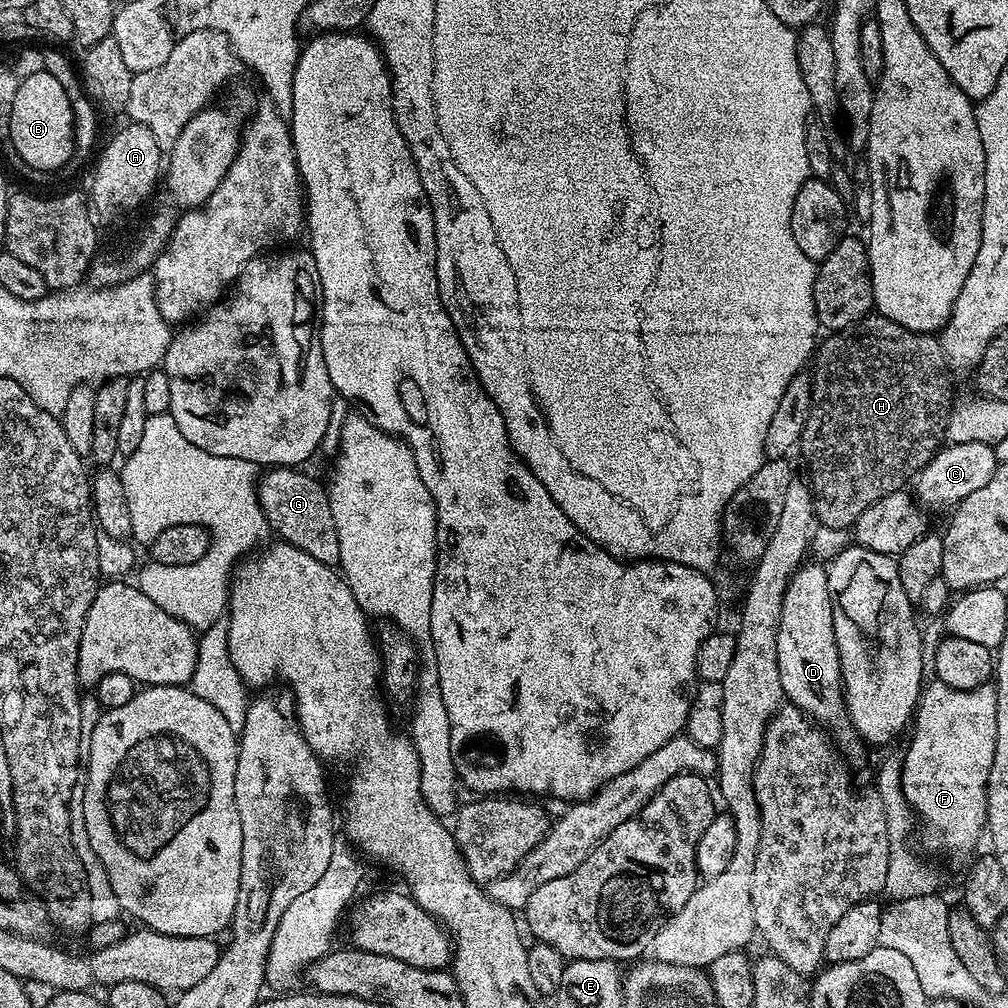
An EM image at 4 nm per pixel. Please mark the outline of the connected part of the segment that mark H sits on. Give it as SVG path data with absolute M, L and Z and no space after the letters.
M869 314L864 316L857 324L852 324L849 328L844 328L841 332L834 332L825 335L822 343L814 353L814 365L816 369L811 369L812 379L812 405L810 406L809 418L806 421L805 429L802 430L798 452L804 455L804 460L808 463L807 475L810 477L810 487L812 497L816 499L816 518L823 527L851 529L857 518L864 510L873 506L880 498L885 498L891 492L896 492L905 487L925 468L936 455L944 440L944 428L948 424L948 416L952 413L954 399L952 400L952 376L950 365L939 339L935 335L926 332L915 332L890 318L879 314Z

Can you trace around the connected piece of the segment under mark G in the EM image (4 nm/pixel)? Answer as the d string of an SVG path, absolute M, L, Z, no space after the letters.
M272 466L259 477L260 511L263 519L285 543L306 550L326 566L339 569L342 546L338 542L338 526L334 526L334 510L330 510L328 489L296 466Z

